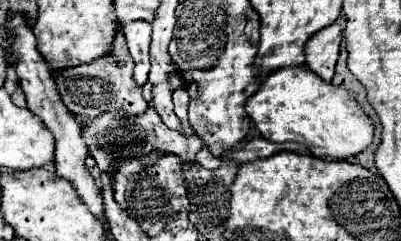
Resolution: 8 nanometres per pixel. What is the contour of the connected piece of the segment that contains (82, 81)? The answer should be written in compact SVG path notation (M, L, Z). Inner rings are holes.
M118 30L110 44L110 56L102 56L102 60L94 60L90 64L80 64L78 68L62 68L62 72L52 72L52 78L66 108L80 120L90 122L106 112L122 112L126 116L136 116L148 108L148 102L142 96L144 86L134 80L132 70L134 60L130 60L126 38L122 30Z

